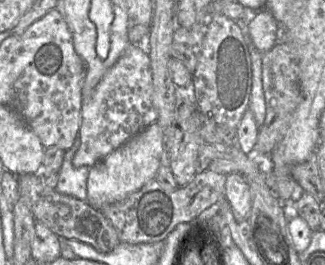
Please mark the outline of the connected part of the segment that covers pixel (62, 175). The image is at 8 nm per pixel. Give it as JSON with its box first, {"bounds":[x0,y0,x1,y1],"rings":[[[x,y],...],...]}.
{"bounds":[55,134,91,201],"rings":[[[78,134],[72,147],[65,153],[55,190],[61,194],[73,196],[81,201],[87,201],[87,179],[91,167],[82,166],[77,168],[73,165],[73,158],[80,146],[81,138]]]}

